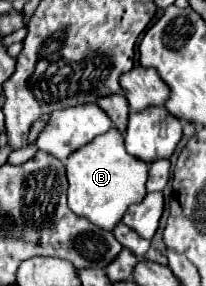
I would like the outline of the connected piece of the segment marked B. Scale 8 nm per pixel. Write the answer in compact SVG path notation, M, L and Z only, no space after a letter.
M111 128L105 134L97 136L93 142L89 142L89 146L81 146L81 150L75 150L67 158L65 170L69 182L69 208L77 216L91 220L103 230L113 230L113 226L123 218L125 210L131 204L141 202L147 194L147 164L127 154L123 146L123 134L117 128Z

